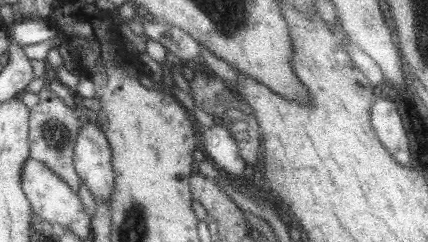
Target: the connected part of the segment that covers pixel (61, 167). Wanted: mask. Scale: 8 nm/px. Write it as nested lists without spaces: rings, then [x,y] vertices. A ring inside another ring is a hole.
[[[48,87],[40,90],[37,96],[39,97],[38,104],[35,104],[29,111],[29,138],[31,141],[29,159],[38,160],[51,168],[60,178],[64,179],[72,192],[77,193],[82,182],[76,172],[73,157],[76,139],[83,127],[82,122],[78,119],[78,108],[67,105]]]

